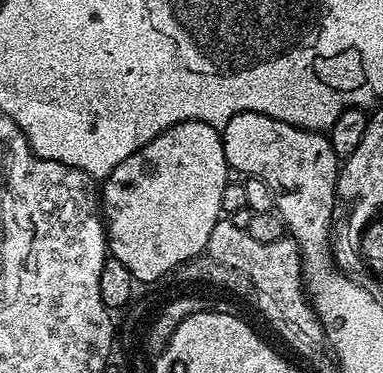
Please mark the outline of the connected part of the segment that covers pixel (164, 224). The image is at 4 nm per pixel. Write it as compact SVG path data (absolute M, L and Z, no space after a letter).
M179 122L166 128L150 144L126 156L102 182L102 217L106 223L111 257L130 268L133 279L156 282L192 258L203 255L212 242L214 228L222 218L222 192L230 181L224 155L224 139L217 127L205 122Z

